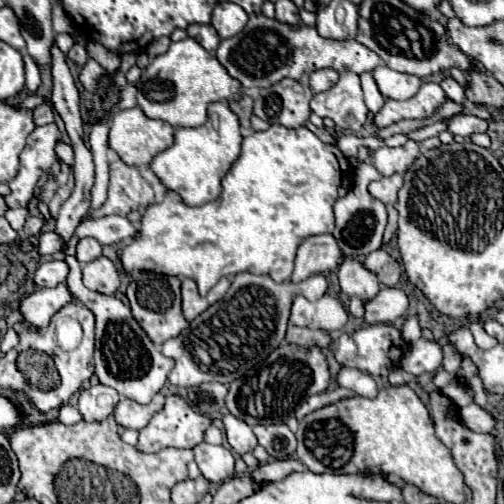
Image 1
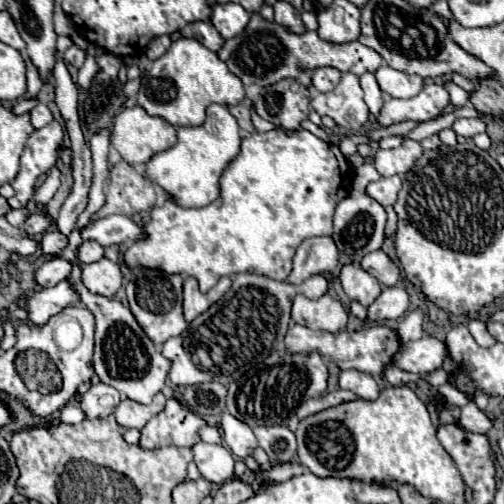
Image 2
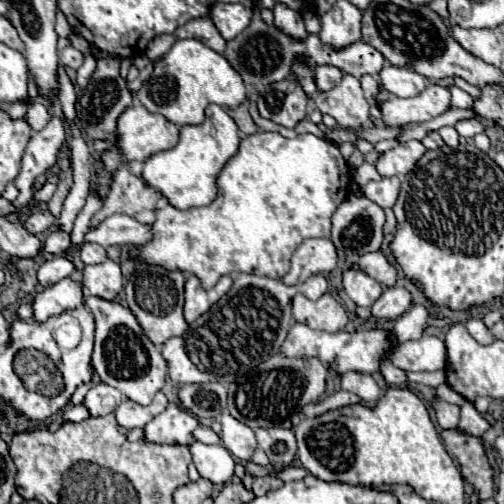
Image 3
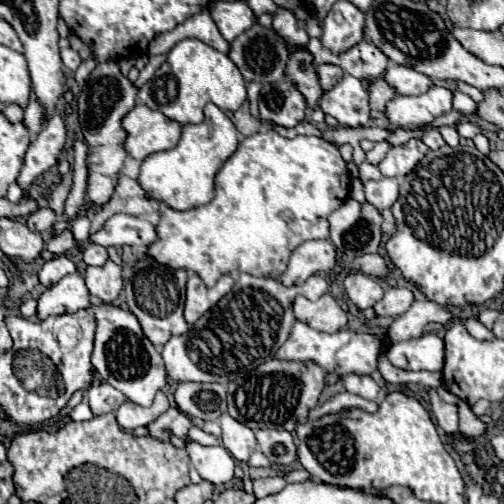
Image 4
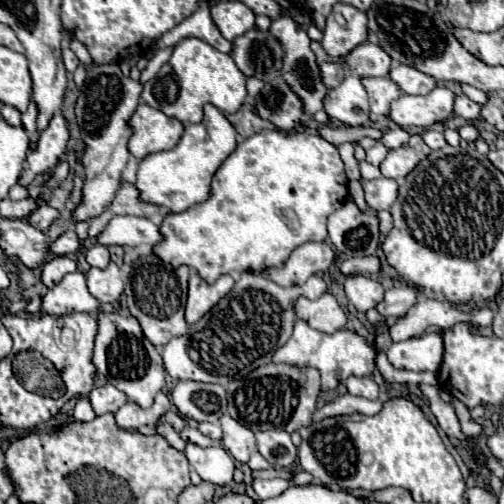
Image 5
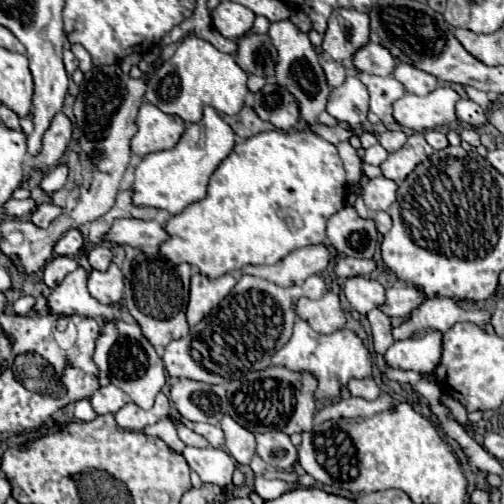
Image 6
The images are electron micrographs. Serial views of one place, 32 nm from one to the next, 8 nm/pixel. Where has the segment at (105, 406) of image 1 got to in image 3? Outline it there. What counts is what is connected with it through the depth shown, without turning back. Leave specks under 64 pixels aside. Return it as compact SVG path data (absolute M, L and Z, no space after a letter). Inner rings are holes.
M98 384L88 390L82 404L88 408L90 416L96 418L96 416L106 416L106 414L114 412L120 402L122 402L122 394L116 388L108 386L108 384Z

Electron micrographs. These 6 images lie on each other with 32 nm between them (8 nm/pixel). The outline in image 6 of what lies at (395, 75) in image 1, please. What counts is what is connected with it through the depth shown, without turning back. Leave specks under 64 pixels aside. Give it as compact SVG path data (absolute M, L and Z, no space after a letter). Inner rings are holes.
M404 62L396 64L392 76L394 76L394 78L406 88L406 92L410 92L410 94L428 94L428 92L432 92L432 90L438 88L438 80L436 80L434 76L430 76L430 74L418 70L418 68L414 68L414 66L410 66L410 64L404 64Z

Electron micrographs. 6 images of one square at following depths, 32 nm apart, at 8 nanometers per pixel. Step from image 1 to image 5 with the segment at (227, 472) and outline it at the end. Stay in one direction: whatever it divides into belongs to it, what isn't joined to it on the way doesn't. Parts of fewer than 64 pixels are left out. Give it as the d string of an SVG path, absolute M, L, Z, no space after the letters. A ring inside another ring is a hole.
M186 444L184 452L202 480L212 482L216 486L226 486L232 482L232 474L236 468L234 458L222 446L202 448L196 444Z

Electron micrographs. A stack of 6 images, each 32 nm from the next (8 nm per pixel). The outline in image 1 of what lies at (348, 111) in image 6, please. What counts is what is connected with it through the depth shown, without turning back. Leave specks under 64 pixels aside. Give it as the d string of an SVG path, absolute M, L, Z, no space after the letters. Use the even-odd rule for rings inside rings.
M342 72L340 80L330 90L314 94L310 108L320 118L332 118L340 130L350 132L358 132L368 118L360 78L354 72Z

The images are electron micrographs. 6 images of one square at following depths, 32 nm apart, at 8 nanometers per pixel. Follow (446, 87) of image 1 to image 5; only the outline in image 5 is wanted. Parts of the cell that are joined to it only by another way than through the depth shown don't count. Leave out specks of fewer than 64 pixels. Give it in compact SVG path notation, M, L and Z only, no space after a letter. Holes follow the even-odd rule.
M458 94L454 100L454 112L464 120L478 120L480 118L480 106L472 102L468 96Z

